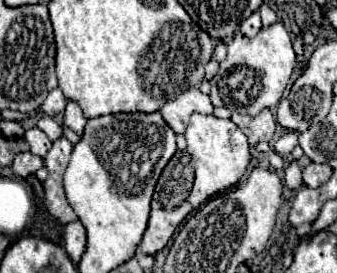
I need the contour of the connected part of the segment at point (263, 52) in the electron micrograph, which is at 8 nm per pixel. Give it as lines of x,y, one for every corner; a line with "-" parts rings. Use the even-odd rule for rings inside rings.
274,23
272,27
262,28
257,36
254,38
244,37
244,35
236,35
234,41
228,43
228,57
220,63
220,71
218,75
212,79
212,105
226,105
224,103
224,95
220,93
216,81
220,77
224,77
230,69
238,67
238,65
244,65
244,67
250,67
255,71
257,77
262,82
262,91
258,93
258,97
248,103
248,105
230,105
232,109
236,109
238,113
246,113
246,115
258,115
262,109
266,107
274,107
280,103
282,99
282,93
292,77
292,71
294,71
294,49
292,49
292,41
290,41
290,33
284,29
282,23

